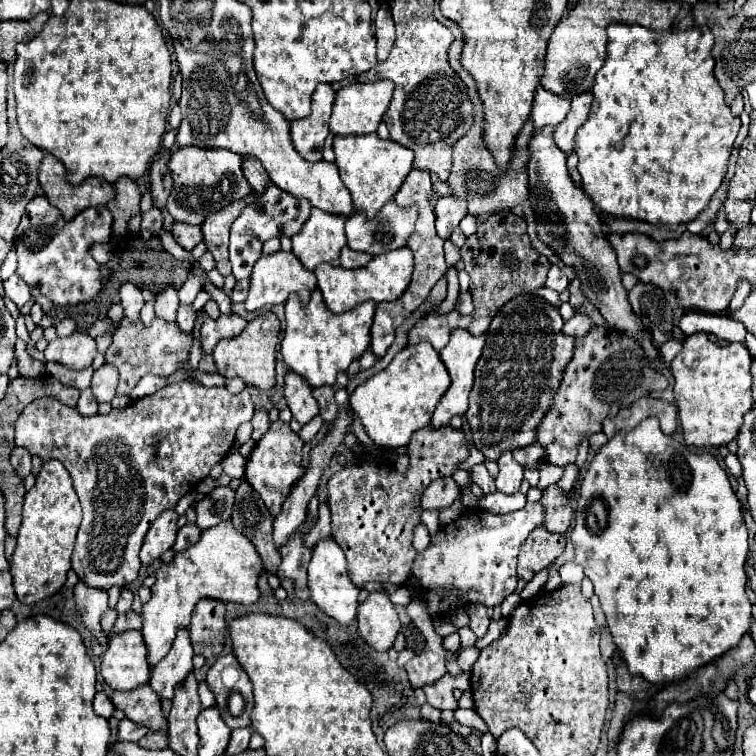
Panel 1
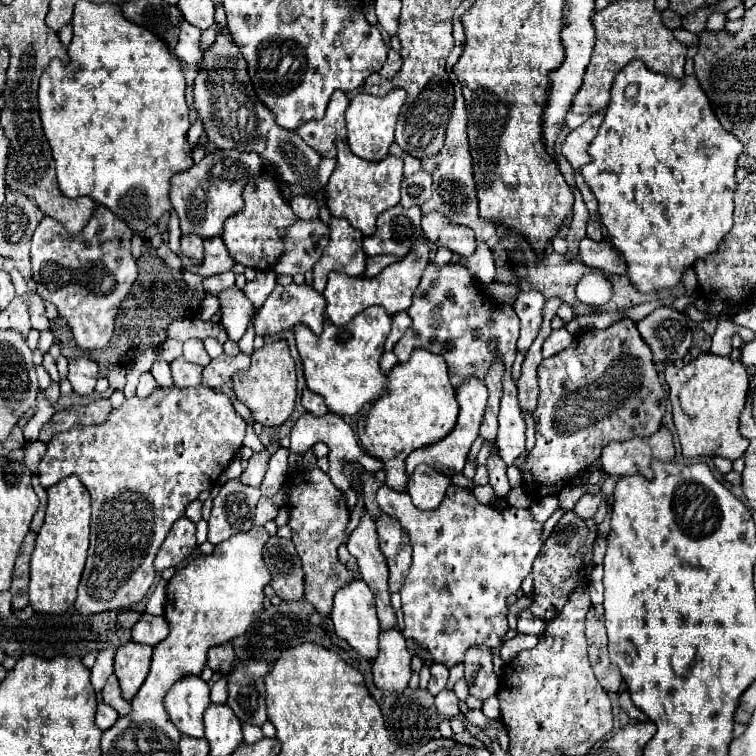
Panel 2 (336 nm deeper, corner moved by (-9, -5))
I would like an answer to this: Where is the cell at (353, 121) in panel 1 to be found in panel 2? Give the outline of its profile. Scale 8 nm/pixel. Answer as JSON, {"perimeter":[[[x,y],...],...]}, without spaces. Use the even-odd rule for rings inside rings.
{"perimeter":[[[394,88],[386,96],[370,96],[366,92],[358,92],[346,110],[346,128],[348,128],[348,144],[356,156],[368,162],[378,162],[388,154],[390,144],[394,142],[394,128],[396,128],[396,118],[400,114],[400,108],[404,104],[406,90],[404,88]]]}

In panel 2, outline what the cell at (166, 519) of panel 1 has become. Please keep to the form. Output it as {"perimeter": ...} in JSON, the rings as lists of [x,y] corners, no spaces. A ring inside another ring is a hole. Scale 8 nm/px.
{"perimeter":[[[182,516],[174,522],[174,528],[170,530],[170,536],[162,542],[162,548],[158,550],[158,556],[154,560],[154,568],[158,572],[178,566],[192,550],[196,548],[196,526],[192,520]]]}

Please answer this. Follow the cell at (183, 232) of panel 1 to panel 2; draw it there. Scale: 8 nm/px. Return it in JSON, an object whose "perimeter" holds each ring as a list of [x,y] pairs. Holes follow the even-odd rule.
{"perimeter":[[[214,236],[214,238],[204,240],[204,264],[200,267],[187,267],[185,269],[206,278],[212,276],[212,274],[228,272],[232,268],[232,264],[234,264],[234,260],[226,252],[222,238]]]}

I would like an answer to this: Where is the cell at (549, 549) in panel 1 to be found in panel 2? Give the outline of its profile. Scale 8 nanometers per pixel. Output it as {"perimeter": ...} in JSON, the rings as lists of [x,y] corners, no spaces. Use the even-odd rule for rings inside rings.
{"perimeter":[[[566,512],[560,518],[560,522],[554,526],[550,538],[546,540],[546,544],[542,546],[540,554],[534,560],[534,572],[532,572],[534,596],[532,596],[530,612],[536,618],[550,622],[554,616],[558,616],[558,612],[562,612],[566,604],[566,596],[570,596],[574,588],[586,586],[590,582],[590,572],[594,568],[592,546],[596,536],[598,536],[596,522],[582,520],[574,516],[574,512]]]}

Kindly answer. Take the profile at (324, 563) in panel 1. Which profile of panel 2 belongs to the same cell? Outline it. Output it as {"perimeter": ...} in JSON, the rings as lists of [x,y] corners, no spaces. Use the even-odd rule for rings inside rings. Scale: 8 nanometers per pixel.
{"perimeter":[[[360,578],[350,580],[346,586],[338,588],[334,594],[334,608],[330,614],[336,634],[344,638],[356,652],[360,652],[364,658],[374,658],[378,654],[378,634],[380,634],[380,624],[376,618],[376,608],[374,608],[374,594],[362,582]]]}

